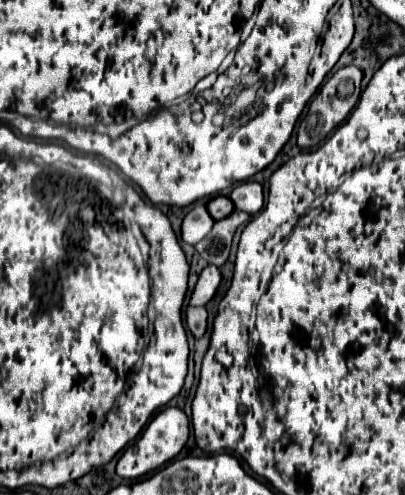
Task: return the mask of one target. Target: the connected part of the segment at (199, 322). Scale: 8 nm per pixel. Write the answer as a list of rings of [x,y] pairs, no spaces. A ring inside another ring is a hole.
[[[187,308],[187,326],[195,338],[201,338],[207,330],[207,310],[205,308]]]

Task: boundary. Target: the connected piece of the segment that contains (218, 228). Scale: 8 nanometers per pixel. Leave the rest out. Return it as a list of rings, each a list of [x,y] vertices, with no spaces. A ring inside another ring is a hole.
[[[235,210],[231,216],[215,222],[213,230],[199,244],[195,244],[197,252],[201,254],[201,258],[205,258],[209,264],[215,264],[217,268],[221,268],[227,262],[227,258],[229,258],[235,230],[243,222],[249,222],[249,218],[251,216],[247,216],[245,212]]]

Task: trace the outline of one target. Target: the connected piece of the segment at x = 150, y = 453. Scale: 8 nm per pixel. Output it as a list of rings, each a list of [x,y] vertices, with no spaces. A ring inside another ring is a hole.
[[[165,408],[161,410],[151,422],[149,426],[145,428],[145,432],[139,436],[137,442],[133,442],[119,458],[117,462],[117,474],[121,478],[141,478],[157,468],[161,468],[163,464],[167,464],[169,460],[173,460],[181,448],[187,444],[187,438],[189,438],[189,418],[183,410],[179,408]]]

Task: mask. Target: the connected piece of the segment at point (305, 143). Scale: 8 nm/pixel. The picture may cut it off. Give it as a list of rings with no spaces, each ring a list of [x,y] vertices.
[[[345,66],[341,70],[337,70],[323,86],[321,90],[315,94],[315,98],[311,100],[307,114],[303,116],[299,128],[297,128],[297,144],[303,150],[313,150],[319,148],[331,134],[333,130],[353,112],[353,108],[359,102],[361,96],[361,70],[357,66]]]

